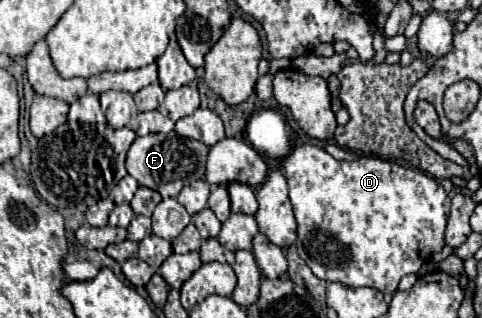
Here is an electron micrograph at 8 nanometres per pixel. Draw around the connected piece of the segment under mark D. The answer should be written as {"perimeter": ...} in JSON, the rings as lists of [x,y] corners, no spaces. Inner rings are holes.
{"perimeter":[[[317,145],[291,149],[281,165],[299,223],[295,247],[299,257],[319,279],[339,281],[347,287],[371,287],[381,293],[395,293],[401,277],[417,273],[433,253],[443,249],[451,199],[445,189],[423,171],[367,155],[355,161],[337,161]]]}

